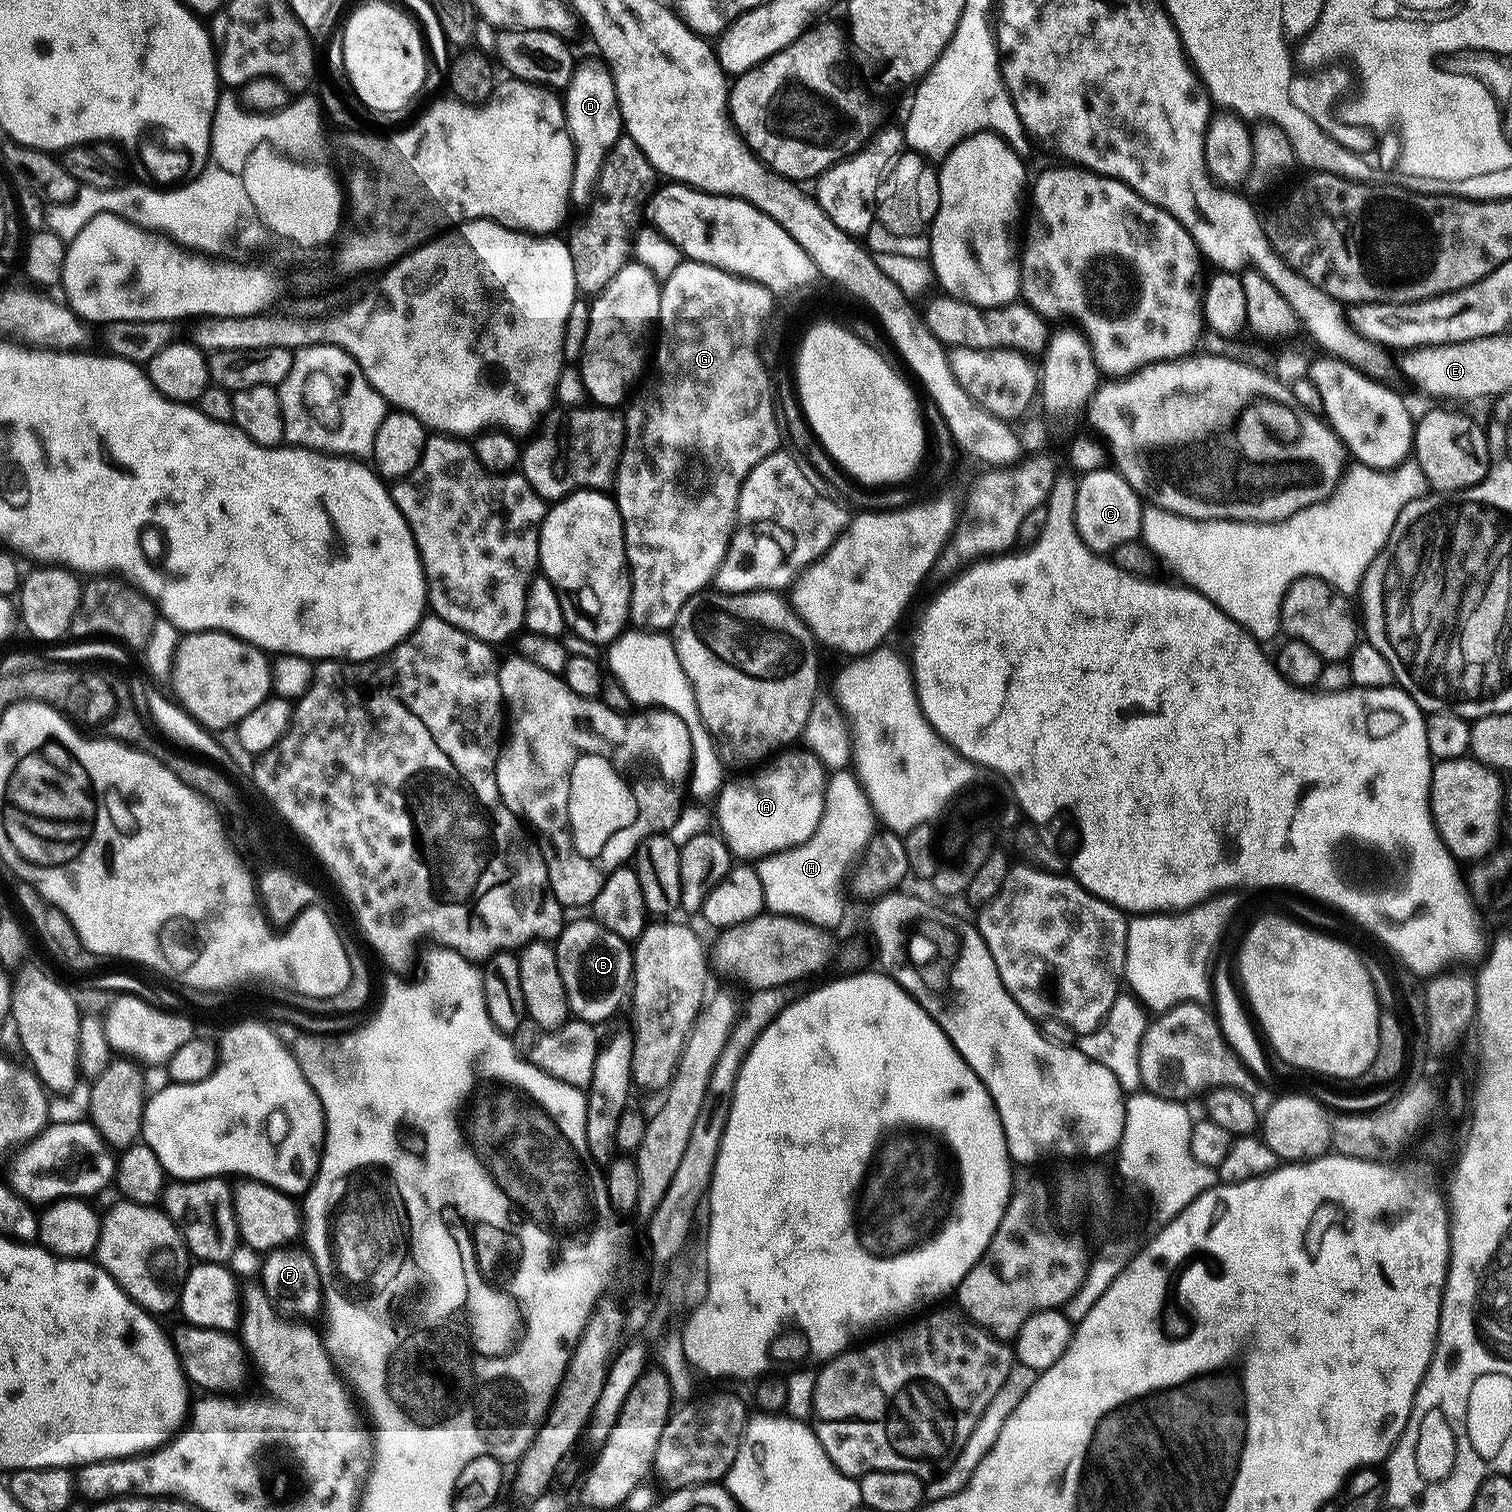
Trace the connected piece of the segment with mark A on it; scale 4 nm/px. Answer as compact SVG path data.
M796 750L781 751L764 766L769 768L756 770L761 772L741 775L744 776L741 780L729 779L715 797L714 820L720 823L719 835L723 836L733 857L744 862L756 862L783 848L806 842L810 834L818 830L824 809L826 769L812 752L792 751Z

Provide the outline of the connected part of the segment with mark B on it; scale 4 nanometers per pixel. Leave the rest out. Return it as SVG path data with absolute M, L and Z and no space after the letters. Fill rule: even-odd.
M587 918L588 920L576 920L573 922L565 923L560 935L554 941L556 950L556 957L558 958L558 974L562 974L562 986L566 986L568 991L568 1010L575 1019L585 1020L587 1024L593 1026L600 1026L603 1020L608 1020L620 1008L620 1003L625 1003L626 997L630 992L630 985L632 983L632 957L634 955L633 949L630 947L629 941L618 938L618 934L614 934L610 930L606 930L595 918Z

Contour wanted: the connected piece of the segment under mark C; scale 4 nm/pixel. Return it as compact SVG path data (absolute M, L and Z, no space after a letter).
M1111 467L1096 468L1083 473L1076 482L1074 531L1089 550L1097 554L1115 553L1118 546L1136 540L1142 526L1145 505L1127 475L1111 472Z

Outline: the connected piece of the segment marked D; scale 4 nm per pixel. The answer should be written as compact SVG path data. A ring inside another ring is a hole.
M600 58L577 63L567 88L562 92L564 105L564 126L572 139L574 150L574 170L572 171L573 205L587 205L594 194L596 179L604 165L606 154L614 142L622 135L620 107L616 101L616 87L612 69Z

